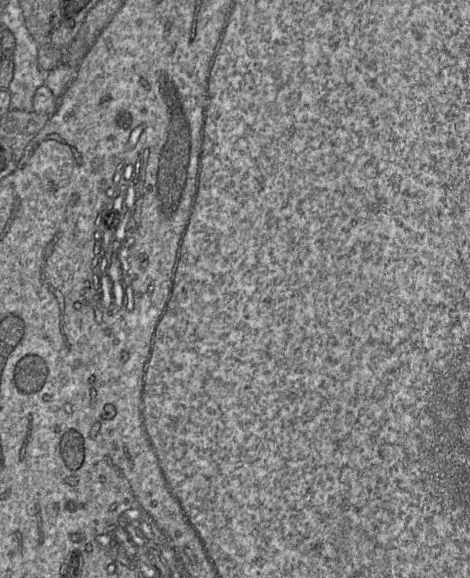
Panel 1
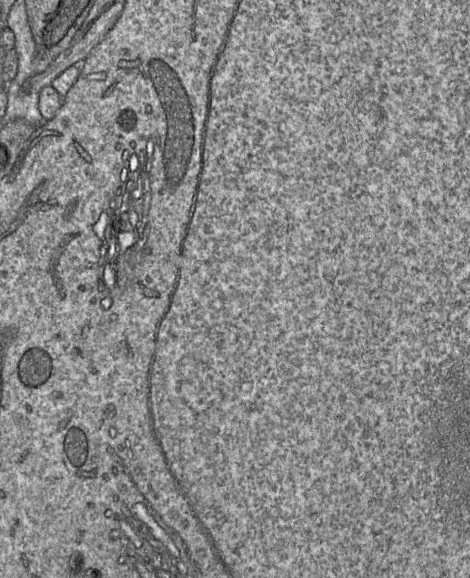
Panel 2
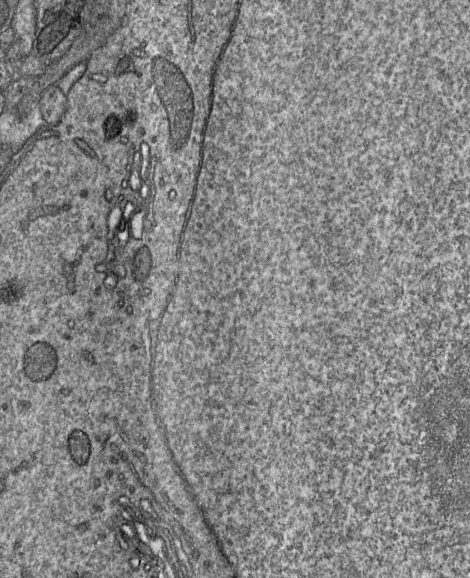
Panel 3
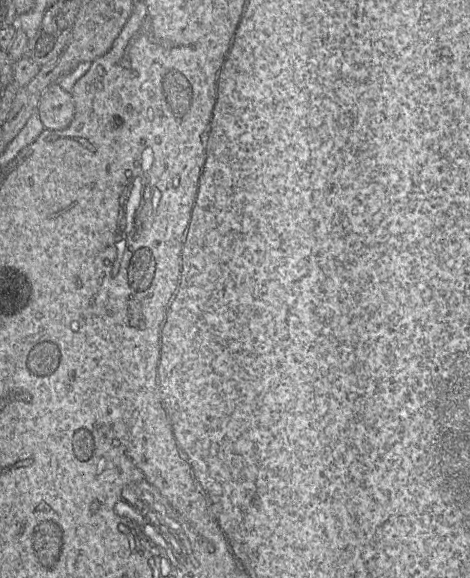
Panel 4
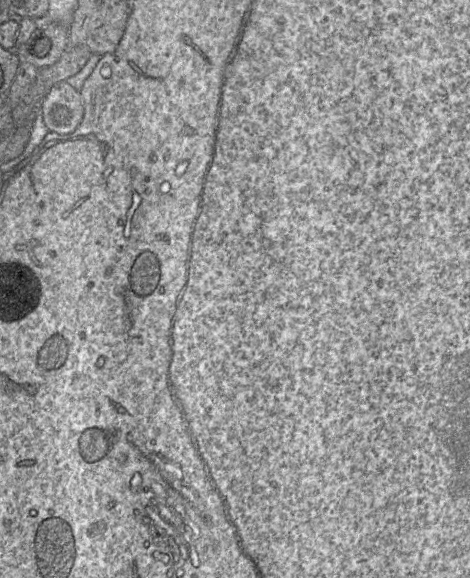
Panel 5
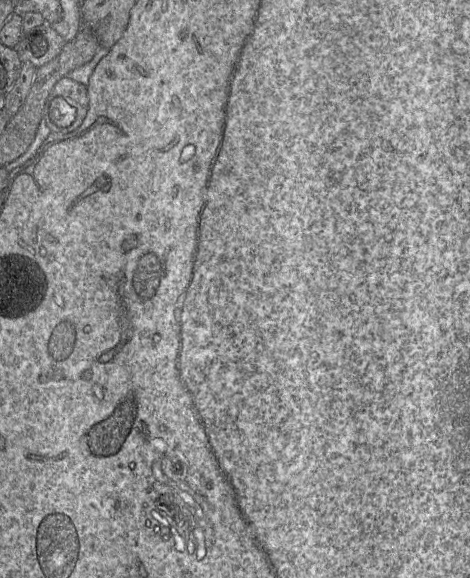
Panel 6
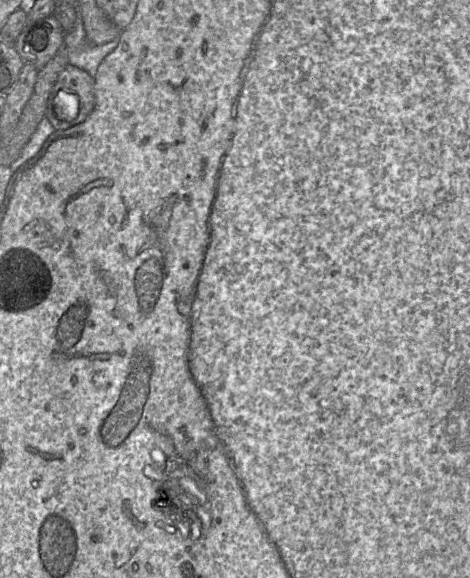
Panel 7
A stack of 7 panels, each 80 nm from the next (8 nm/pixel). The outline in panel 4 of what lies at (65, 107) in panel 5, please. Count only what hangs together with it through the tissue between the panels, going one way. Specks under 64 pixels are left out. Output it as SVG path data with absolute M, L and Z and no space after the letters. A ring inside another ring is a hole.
M53 83L42 94L37 112L45 129L64 130L74 117L75 105L72 95L58 83Z

